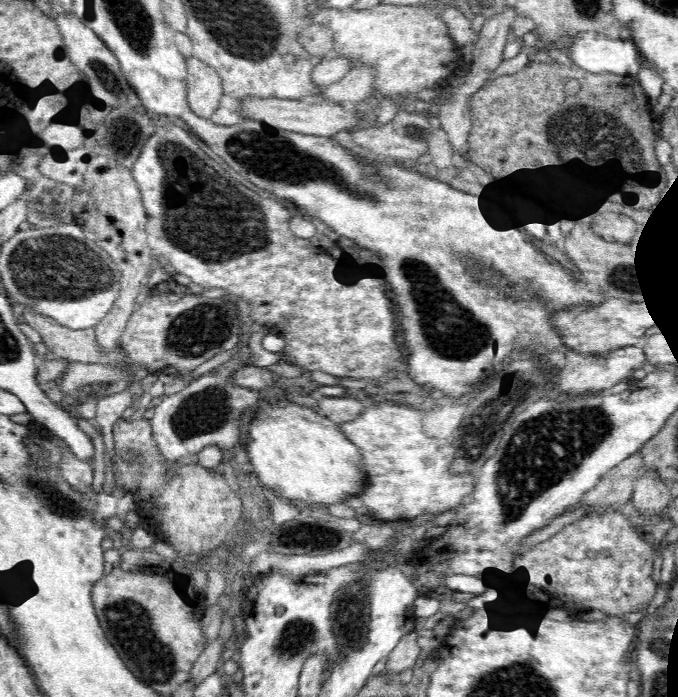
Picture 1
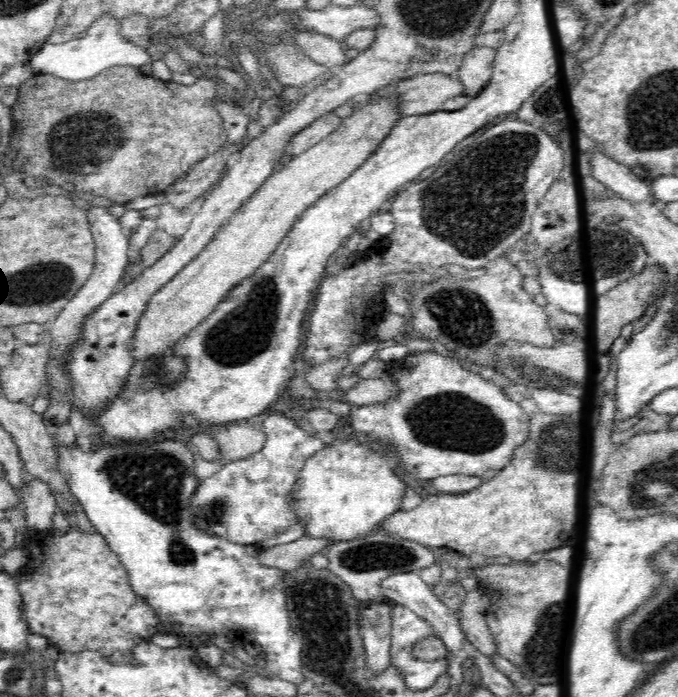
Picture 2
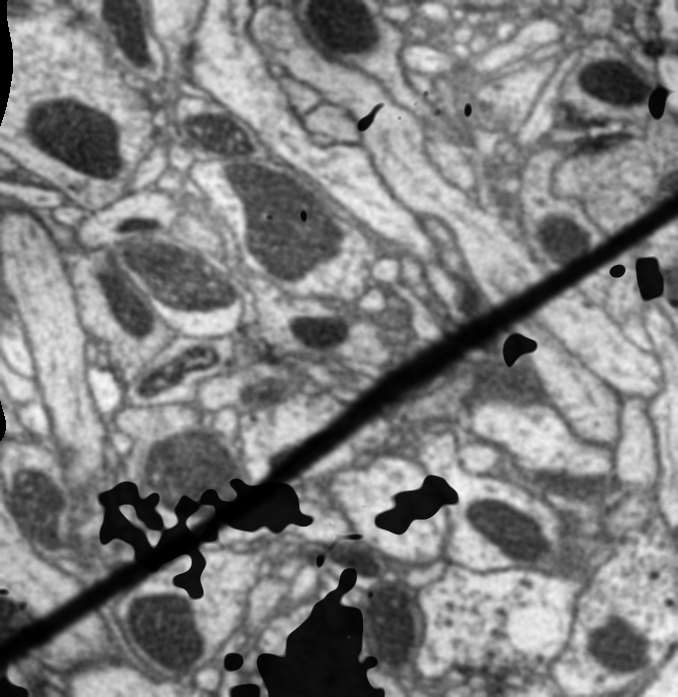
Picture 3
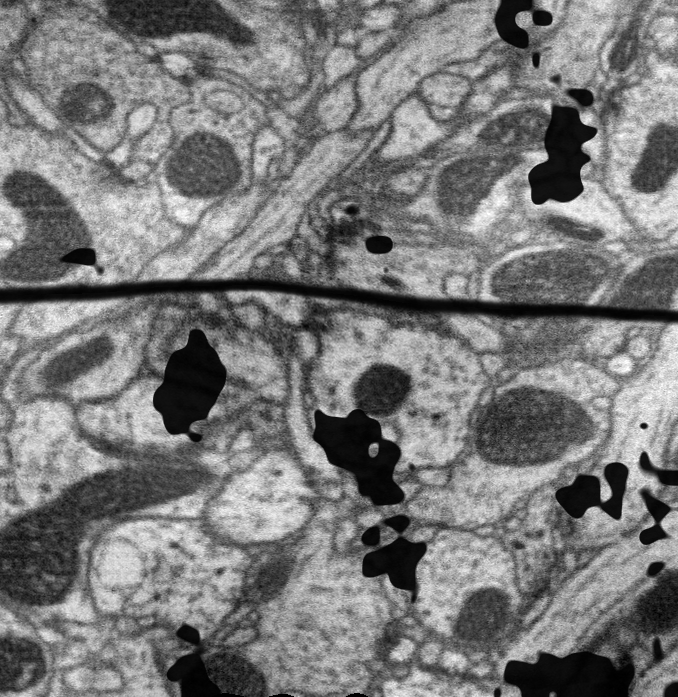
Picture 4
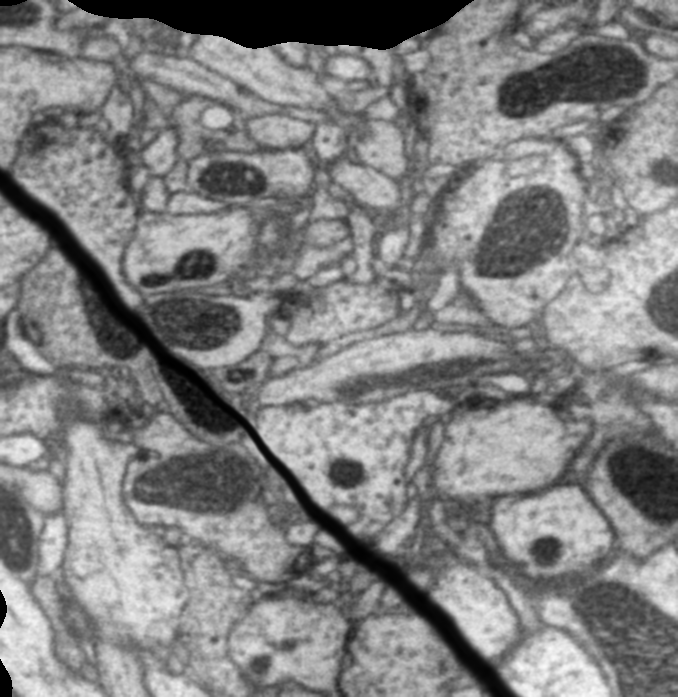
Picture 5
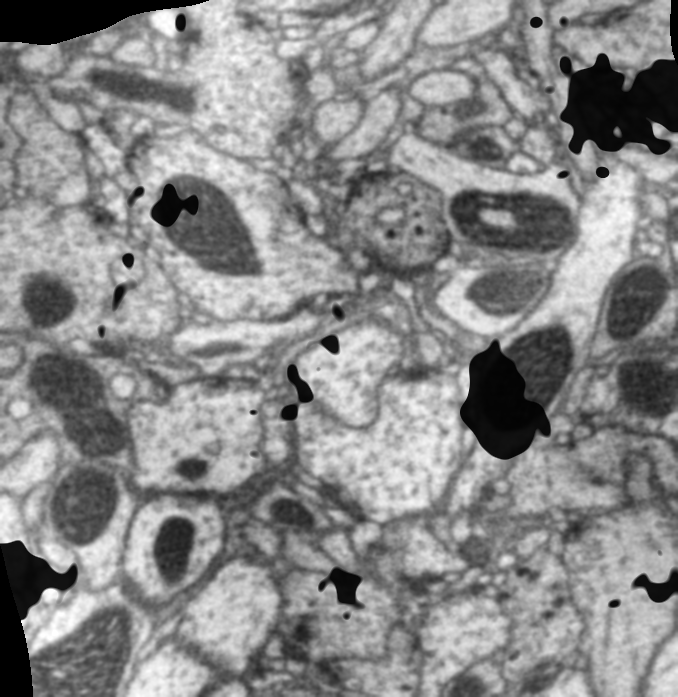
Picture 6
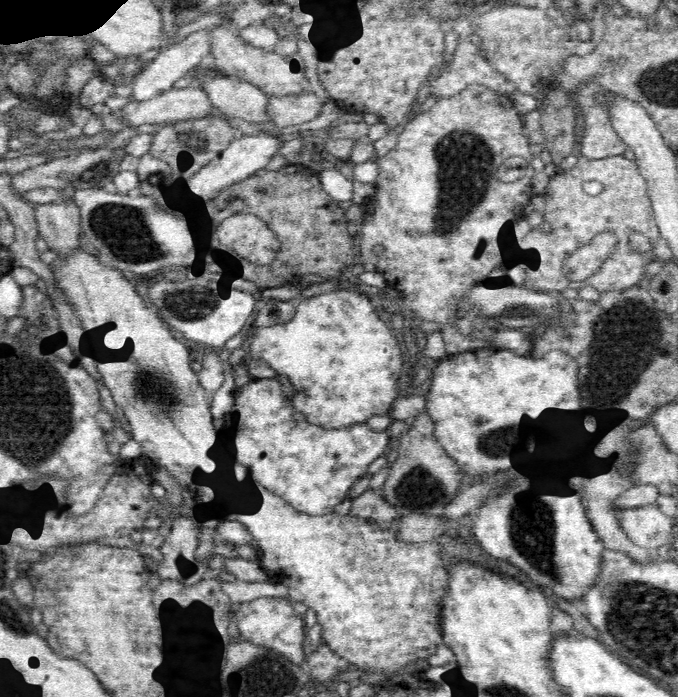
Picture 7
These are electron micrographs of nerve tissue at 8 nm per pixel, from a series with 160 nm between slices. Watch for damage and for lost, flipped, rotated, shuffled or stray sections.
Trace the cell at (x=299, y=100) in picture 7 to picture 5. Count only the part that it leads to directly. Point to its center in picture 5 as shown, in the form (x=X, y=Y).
(x=382, y=148)

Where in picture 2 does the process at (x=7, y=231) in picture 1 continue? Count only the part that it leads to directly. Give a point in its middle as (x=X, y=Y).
(x=623, y=181)

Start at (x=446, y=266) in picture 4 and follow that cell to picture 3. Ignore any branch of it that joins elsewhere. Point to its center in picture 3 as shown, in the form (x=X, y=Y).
(x=306, y=330)

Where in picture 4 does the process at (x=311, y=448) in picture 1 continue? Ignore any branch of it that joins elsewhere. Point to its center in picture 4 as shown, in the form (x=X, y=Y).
(x=266, y=504)

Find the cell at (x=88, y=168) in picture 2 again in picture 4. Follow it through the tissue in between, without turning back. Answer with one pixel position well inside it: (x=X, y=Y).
(x=91, y=76)

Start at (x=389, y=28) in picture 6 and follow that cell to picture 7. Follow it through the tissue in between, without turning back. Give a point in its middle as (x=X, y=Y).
(x=276, y=76)

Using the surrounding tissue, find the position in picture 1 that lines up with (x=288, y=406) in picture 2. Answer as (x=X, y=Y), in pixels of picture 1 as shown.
(x=398, y=400)

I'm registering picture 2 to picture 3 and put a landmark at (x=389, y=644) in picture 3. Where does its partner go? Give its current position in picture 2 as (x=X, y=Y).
(x=327, y=632)

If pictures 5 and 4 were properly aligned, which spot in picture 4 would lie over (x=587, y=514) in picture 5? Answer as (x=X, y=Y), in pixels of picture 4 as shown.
(x=122, y=416)

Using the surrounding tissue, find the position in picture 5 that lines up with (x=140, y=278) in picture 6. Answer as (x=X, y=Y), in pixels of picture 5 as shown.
(x=589, y=284)

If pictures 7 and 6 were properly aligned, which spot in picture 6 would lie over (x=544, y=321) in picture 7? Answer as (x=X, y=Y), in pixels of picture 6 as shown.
(x=142, y=358)

